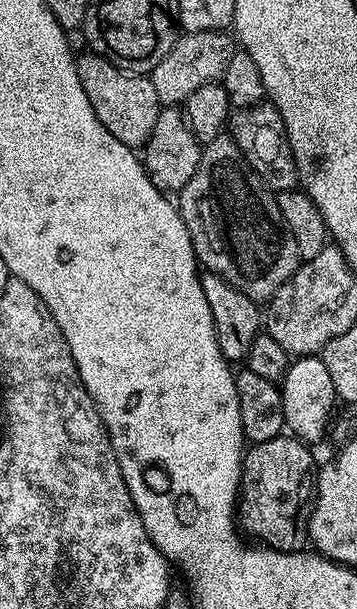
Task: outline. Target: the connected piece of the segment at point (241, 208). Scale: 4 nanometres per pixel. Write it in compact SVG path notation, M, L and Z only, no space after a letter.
M220 135L209 142L202 152L198 169L180 191L179 198L181 218L191 235L193 250L198 262L208 272L231 283L243 295L258 303L268 302L275 291L279 291L279 287L291 279L299 264L295 239L283 219L283 211L279 211L276 196L249 168L232 137Z

